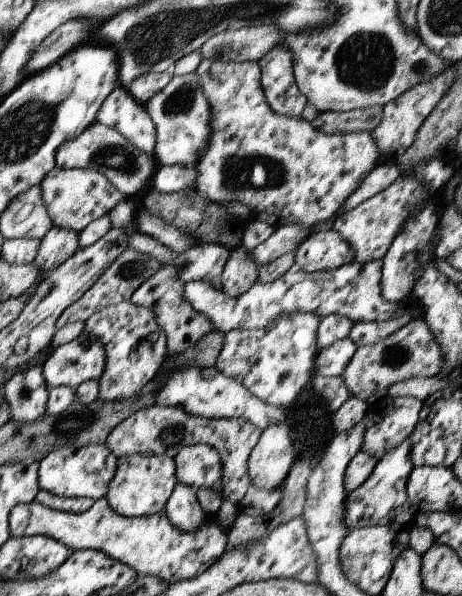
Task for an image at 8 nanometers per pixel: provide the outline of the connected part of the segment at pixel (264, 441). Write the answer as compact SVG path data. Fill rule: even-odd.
M285 421L270 424L263 429L247 463L252 487L258 490L275 490L281 487L295 462L292 445Z

